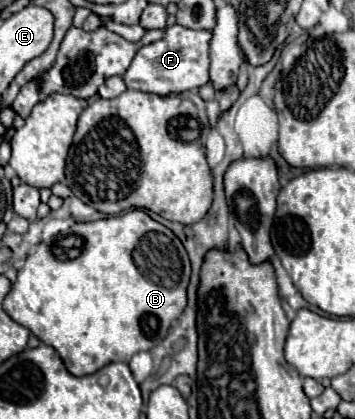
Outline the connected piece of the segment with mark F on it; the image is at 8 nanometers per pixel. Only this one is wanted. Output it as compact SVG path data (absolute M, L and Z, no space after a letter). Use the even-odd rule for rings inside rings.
M170 26L166 28L166 34L162 40L142 46L130 68L124 74L124 82L128 88L150 92L150 94L178 94L192 88L200 88L206 84L208 78L208 66L210 66L210 30L190 30L184 26Z

